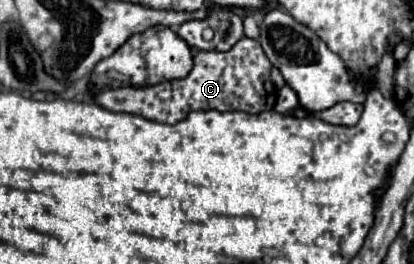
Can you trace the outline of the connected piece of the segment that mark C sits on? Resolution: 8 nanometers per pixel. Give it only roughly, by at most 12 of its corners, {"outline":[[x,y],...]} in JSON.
{"outline":[[261,44],[197,52],[187,78],[91,98],[175,124],[191,110],[261,114],[277,88]]}

